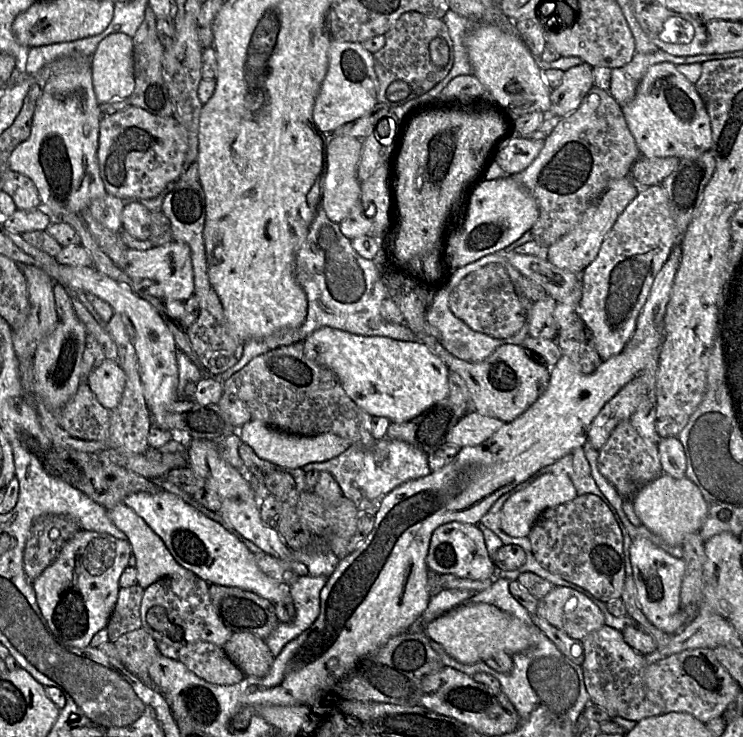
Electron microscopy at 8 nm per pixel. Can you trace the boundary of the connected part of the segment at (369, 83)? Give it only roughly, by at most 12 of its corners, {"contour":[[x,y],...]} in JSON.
{"contour":[[332,38],[313,110],[326,135],[378,103],[371,52]]}

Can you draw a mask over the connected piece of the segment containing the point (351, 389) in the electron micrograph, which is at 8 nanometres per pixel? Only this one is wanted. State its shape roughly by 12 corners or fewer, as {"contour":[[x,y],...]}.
{"contour":[[322,327],[306,357],[368,414],[412,420],[449,397],[421,342]]}

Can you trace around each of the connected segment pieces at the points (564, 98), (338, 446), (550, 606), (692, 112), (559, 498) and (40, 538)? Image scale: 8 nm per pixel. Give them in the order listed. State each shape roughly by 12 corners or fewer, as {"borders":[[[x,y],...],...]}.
{"borders":[[[592,66],[564,71],[550,91],[549,115],[572,113],[593,86]],[[255,419],[238,432],[259,457],[292,469],[353,445],[332,433],[295,435]],[[554,587],[540,618],[581,642],[604,625],[584,595]],[[675,64],[651,65],[622,111],[642,156],[710,150],[707,109]],[[543,474],[505,502],[501,528],[528,537],[543,511],[570,502],[569,476]],[[70,516],[36,518],[23,567],[33,582],[80,529]]]}

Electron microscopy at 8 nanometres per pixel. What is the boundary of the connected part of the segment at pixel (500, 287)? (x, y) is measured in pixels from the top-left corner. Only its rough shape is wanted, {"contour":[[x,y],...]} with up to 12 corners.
{"contour":[[490,263],[449,296],[471,329],[508,338],[526,323],[506,269]]}

